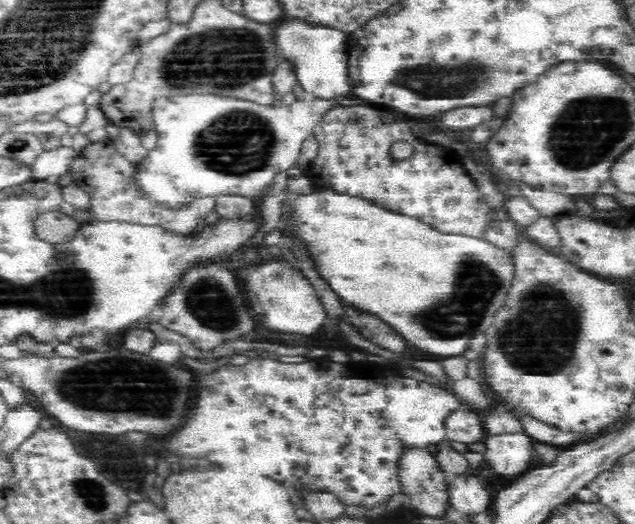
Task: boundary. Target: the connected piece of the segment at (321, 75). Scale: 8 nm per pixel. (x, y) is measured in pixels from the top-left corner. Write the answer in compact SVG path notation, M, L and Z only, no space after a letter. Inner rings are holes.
M285 21L276 28L280 58L296 64L297 81L308 98L332 99L351 93L347 75L346 34L325 27L308 27L299 21Z

